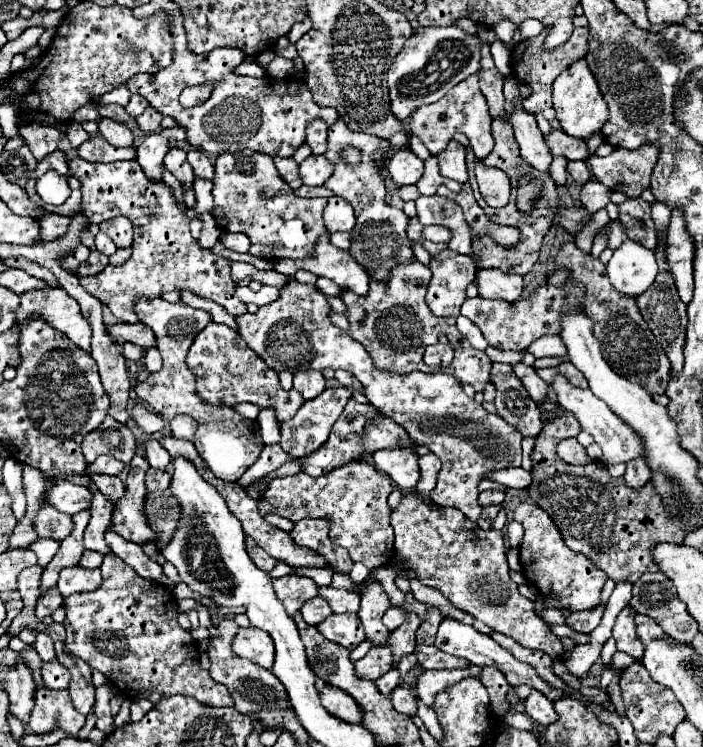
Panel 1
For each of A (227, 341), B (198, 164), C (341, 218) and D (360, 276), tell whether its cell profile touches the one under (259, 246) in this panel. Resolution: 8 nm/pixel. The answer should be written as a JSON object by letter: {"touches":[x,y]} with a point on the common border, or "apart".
{"A":"apart","B":{"touches":[214,168]},"C":{"touches":[322,216]},"D":{"touches":[306,256]}}

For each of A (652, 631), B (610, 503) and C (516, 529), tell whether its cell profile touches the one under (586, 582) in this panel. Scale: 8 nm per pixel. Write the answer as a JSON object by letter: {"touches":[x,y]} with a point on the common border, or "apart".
{"A":"apart","B":{"touches":[565,541]},"C":{"touches":[523,531]}}

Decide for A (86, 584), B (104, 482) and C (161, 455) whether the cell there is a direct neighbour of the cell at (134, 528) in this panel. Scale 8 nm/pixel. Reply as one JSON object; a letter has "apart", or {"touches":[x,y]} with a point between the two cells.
{"A":"apart","B":{"touches":[123,495]},"C":{"touches":[148,462]}}

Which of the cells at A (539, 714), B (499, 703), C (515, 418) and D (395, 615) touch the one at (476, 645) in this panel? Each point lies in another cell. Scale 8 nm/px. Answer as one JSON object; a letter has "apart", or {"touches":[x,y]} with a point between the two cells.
{"A":{"touches":[543,694]},"B":{"touches":[499,670]},"C":"apart","D":"apart"}

